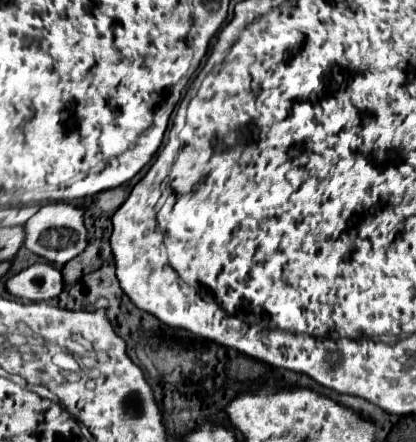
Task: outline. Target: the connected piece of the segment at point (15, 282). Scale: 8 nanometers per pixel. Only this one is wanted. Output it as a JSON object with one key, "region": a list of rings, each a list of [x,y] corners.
{"region":[[[34,264],[6,282],[10,294],[32,302],[52,300],[62,292],[62,272],[50,264]]]}

